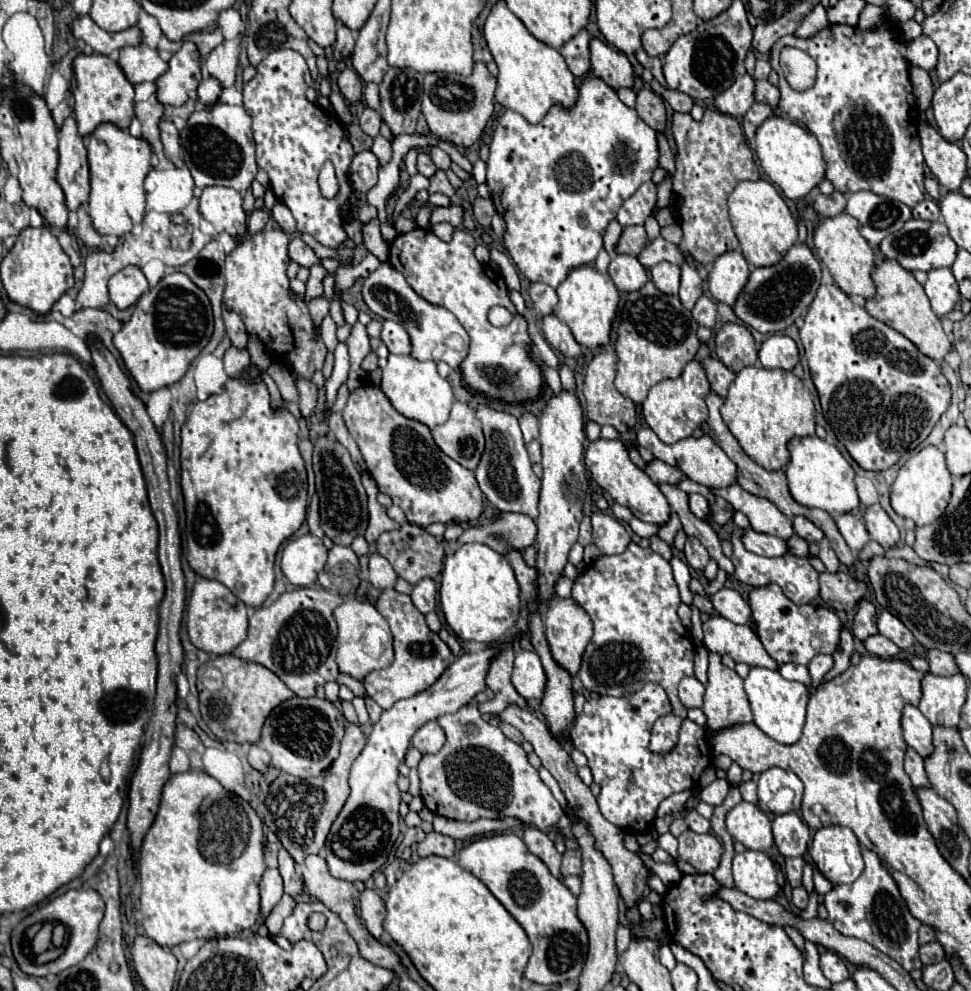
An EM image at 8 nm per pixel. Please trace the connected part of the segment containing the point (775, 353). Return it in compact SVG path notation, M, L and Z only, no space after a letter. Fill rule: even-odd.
M777 333L763 341L759 349L759 361L765 369L787 369L791 371L799 363L799 351L791 337Z

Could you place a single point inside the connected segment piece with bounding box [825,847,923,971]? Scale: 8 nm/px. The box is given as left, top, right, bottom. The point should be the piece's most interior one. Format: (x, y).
(872, 909)

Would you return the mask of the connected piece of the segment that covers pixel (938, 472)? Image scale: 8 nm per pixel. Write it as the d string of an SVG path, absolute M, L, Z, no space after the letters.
M933 445L911 455L907 463L899 469L899 475L891 487L891 507L895 509L897 515L913 519L917 527L939 519L939 515L943 515L943 511L947 509L949 499L951 499L951 473L945 465L943 451Z

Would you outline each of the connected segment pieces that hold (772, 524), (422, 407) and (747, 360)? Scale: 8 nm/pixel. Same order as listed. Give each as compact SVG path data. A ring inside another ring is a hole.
M731 485L731 487L723 487L723 489L709 487L709 491L715 497L721 497L727 503L731 503L735 511L745 513L753 531L783 537L783 539L789 539L795 535L791 519L787 515L783 515L769 499L751 495L751 493L743 491L739 485Z
M389 355L389 363L383 369L383 381L381 381L383 393L389 397L391 405L405 417L425 423L429 429L441 425L447 421L451 403L453 403L453 391L447 379L443 379L437 373L435 361L417 361L409 355Z
M725 323L715 333L715 353L735 373L757 361L757 345L751 331L737 323Z

